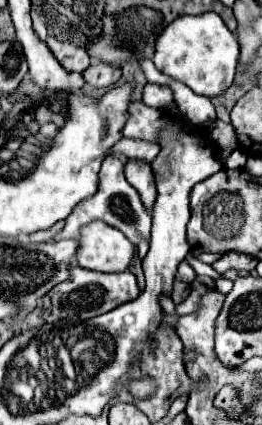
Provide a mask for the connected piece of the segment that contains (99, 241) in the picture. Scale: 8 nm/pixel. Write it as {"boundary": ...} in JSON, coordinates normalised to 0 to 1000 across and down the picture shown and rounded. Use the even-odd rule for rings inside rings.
{"boundary":[[[355,520],[309,539],[294,619],[340,638],[462,642],[485,638],[515,605],[515,576],[439,534]]]}

